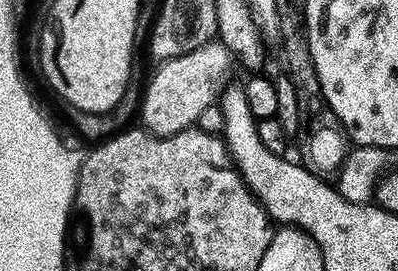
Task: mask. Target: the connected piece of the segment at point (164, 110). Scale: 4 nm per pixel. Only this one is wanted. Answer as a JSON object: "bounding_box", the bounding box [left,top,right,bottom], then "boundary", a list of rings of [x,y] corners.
{"bounding_box":[139,39,233,137],"boundary":[[[217,39],[208,41],[195,51],[187,51],[187,55],[160,62],[149,86],[146,84],[143,89],[139,102],[140,124],[155,137],[170,137],[184,129],[194,128],[200,122],[203,111],[218,100],[223,89],[221,81],[228,79],[233,65],[233,54]]]}

